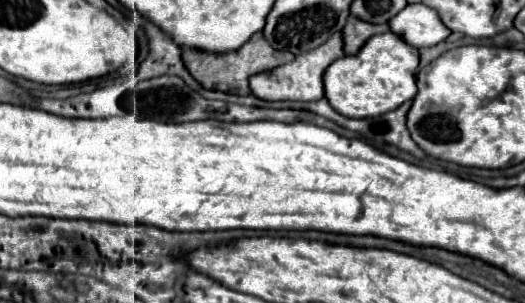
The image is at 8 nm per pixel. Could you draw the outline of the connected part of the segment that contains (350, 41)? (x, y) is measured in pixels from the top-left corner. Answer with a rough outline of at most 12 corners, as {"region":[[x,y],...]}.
{"region":[[348,17],[344,53],[356,55],[362,45],[388,33],[388,25],[370,25]]}

